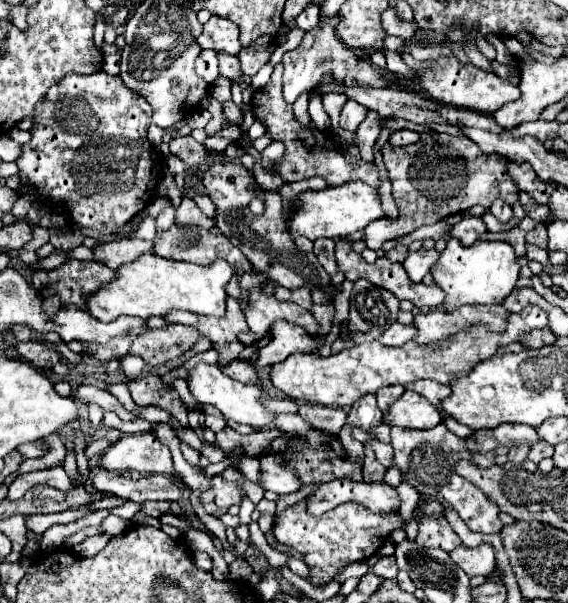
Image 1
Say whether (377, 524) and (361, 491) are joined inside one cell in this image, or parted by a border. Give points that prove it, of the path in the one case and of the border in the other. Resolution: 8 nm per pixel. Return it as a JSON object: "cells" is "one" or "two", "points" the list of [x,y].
{"cells":"two","points":[[313,516],[323,516],[326,512],[330,512],[330,510],[348,502],[357,502],[368,508],[368,510],[377,513],[398,511]]}

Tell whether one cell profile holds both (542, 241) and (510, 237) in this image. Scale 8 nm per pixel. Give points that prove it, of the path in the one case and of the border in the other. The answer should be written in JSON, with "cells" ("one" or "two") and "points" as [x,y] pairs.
{"cells":"two","points":[[527,244],[526,236],[532,230],[534,230],[534,228],[537,226],[537,223]]}

